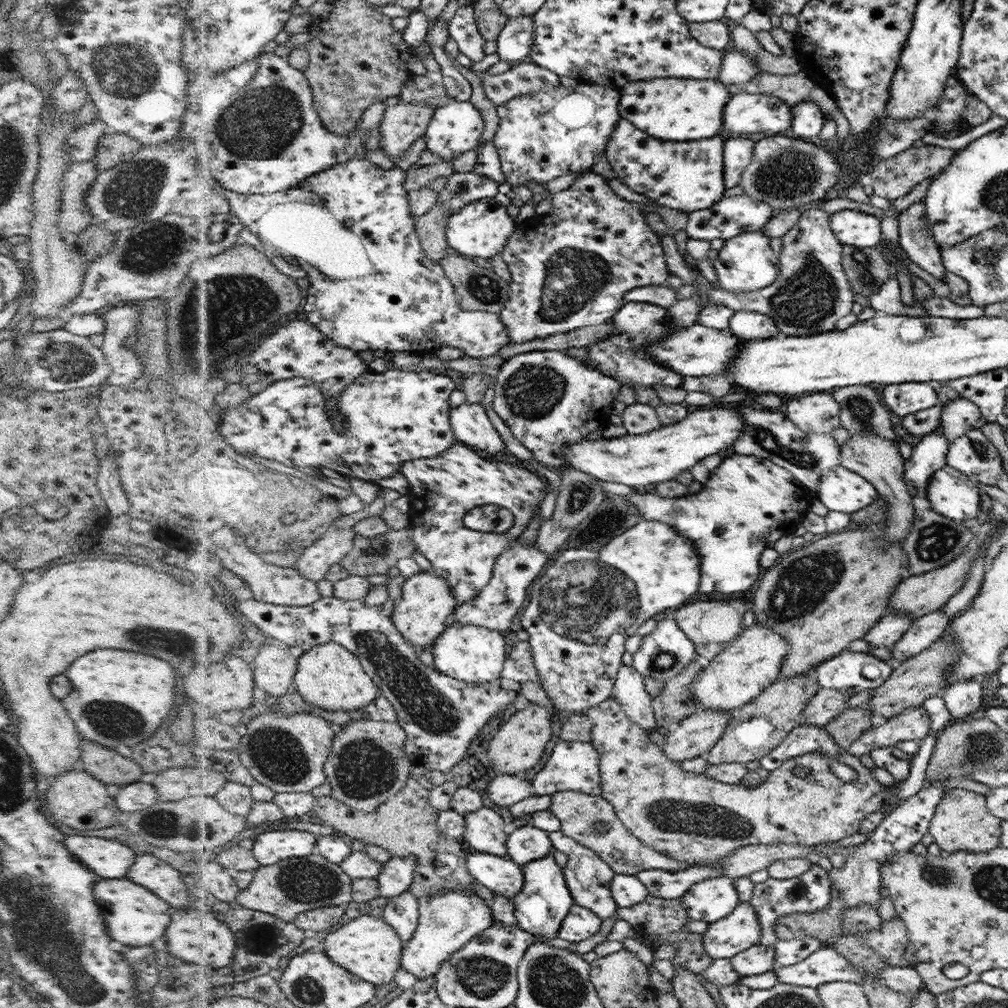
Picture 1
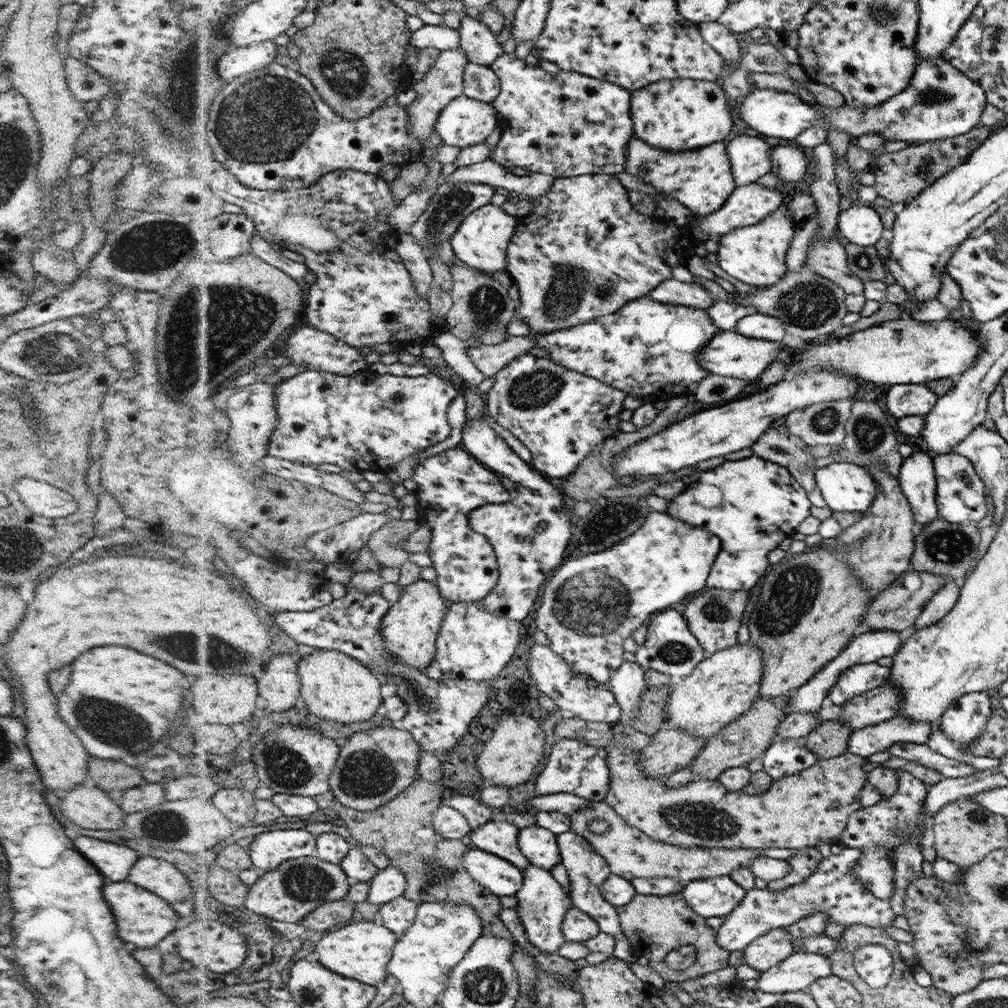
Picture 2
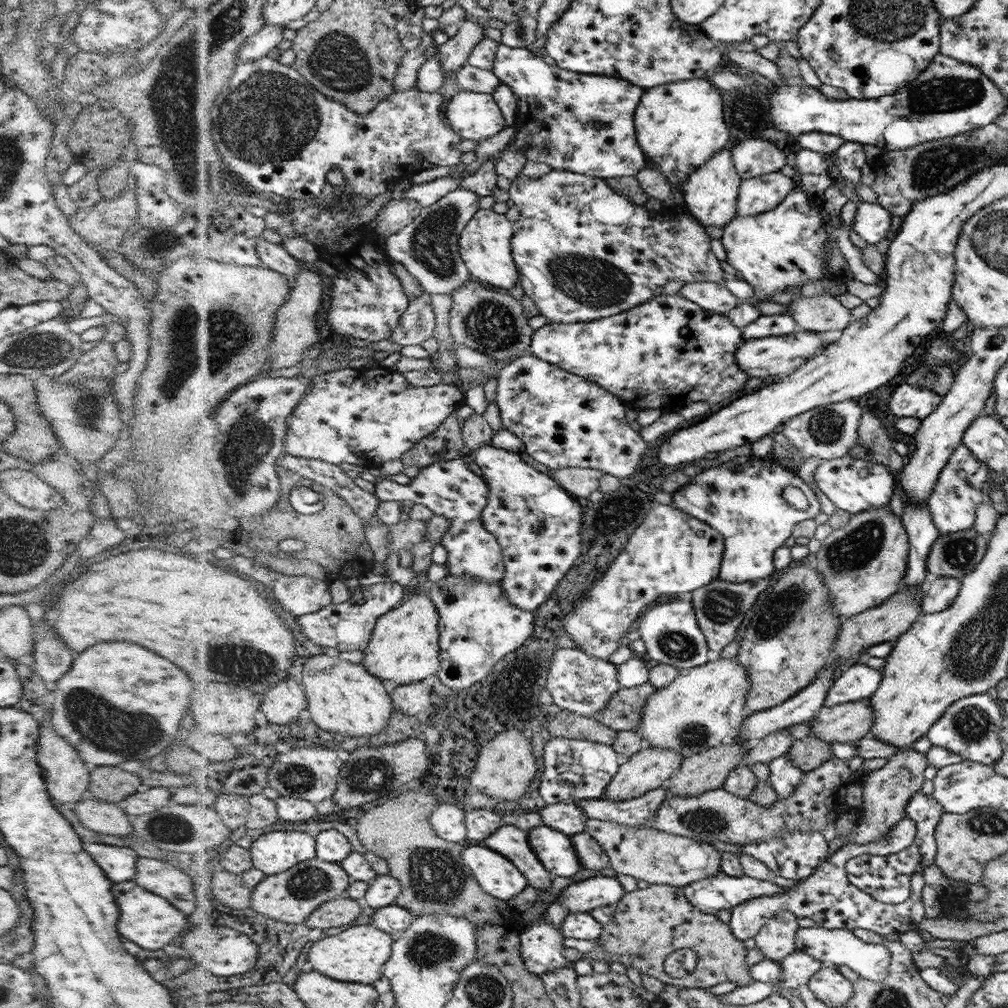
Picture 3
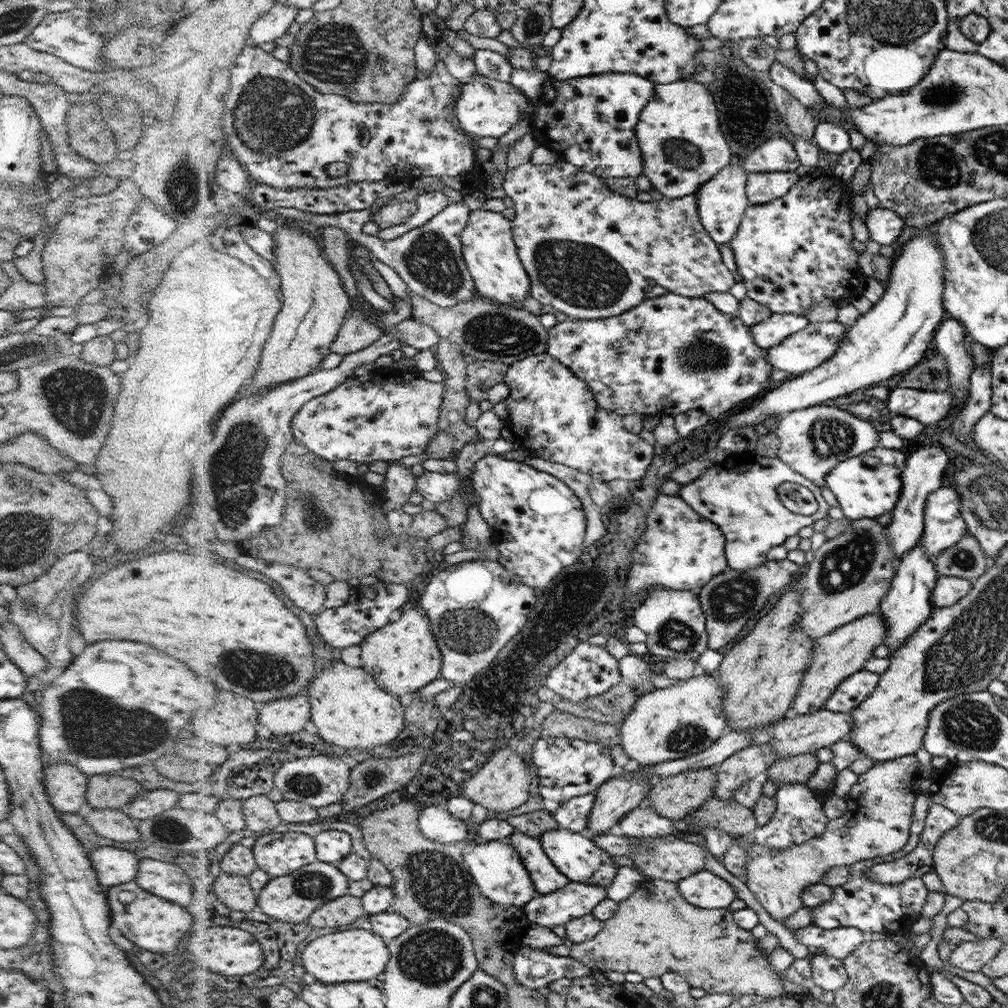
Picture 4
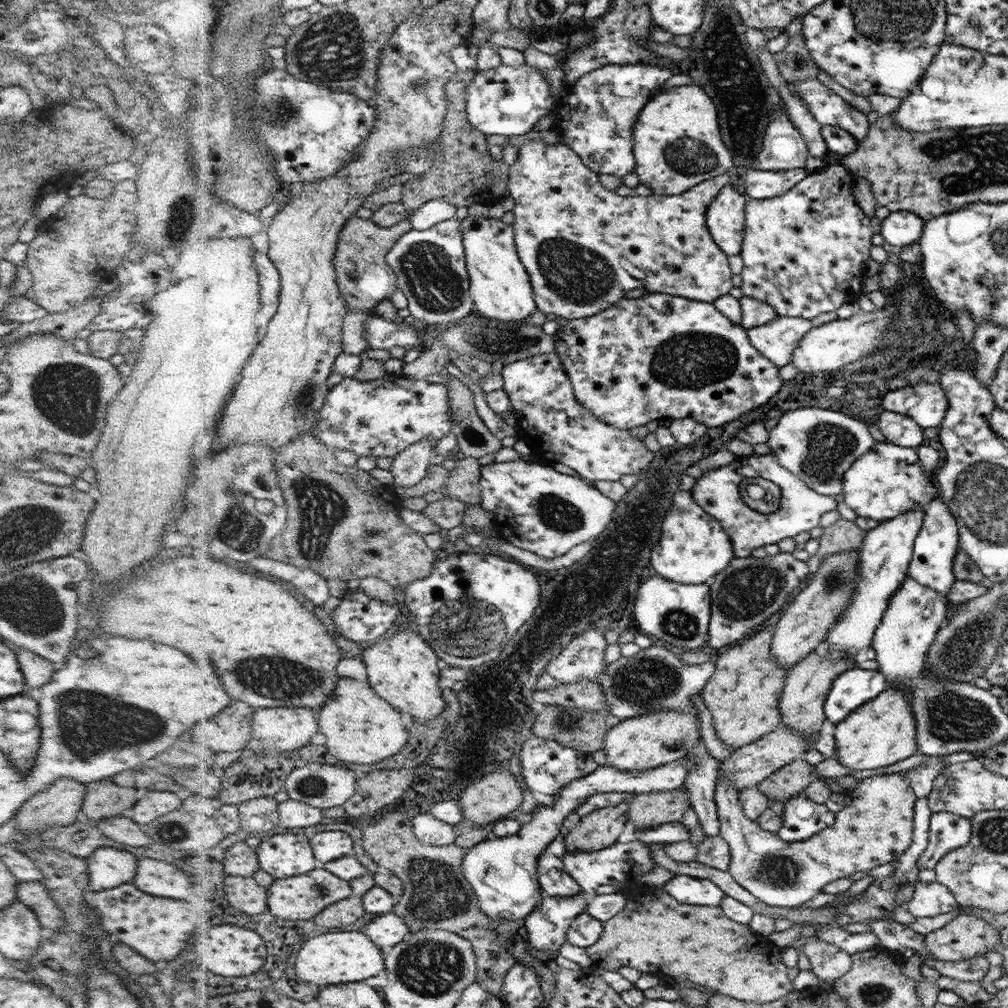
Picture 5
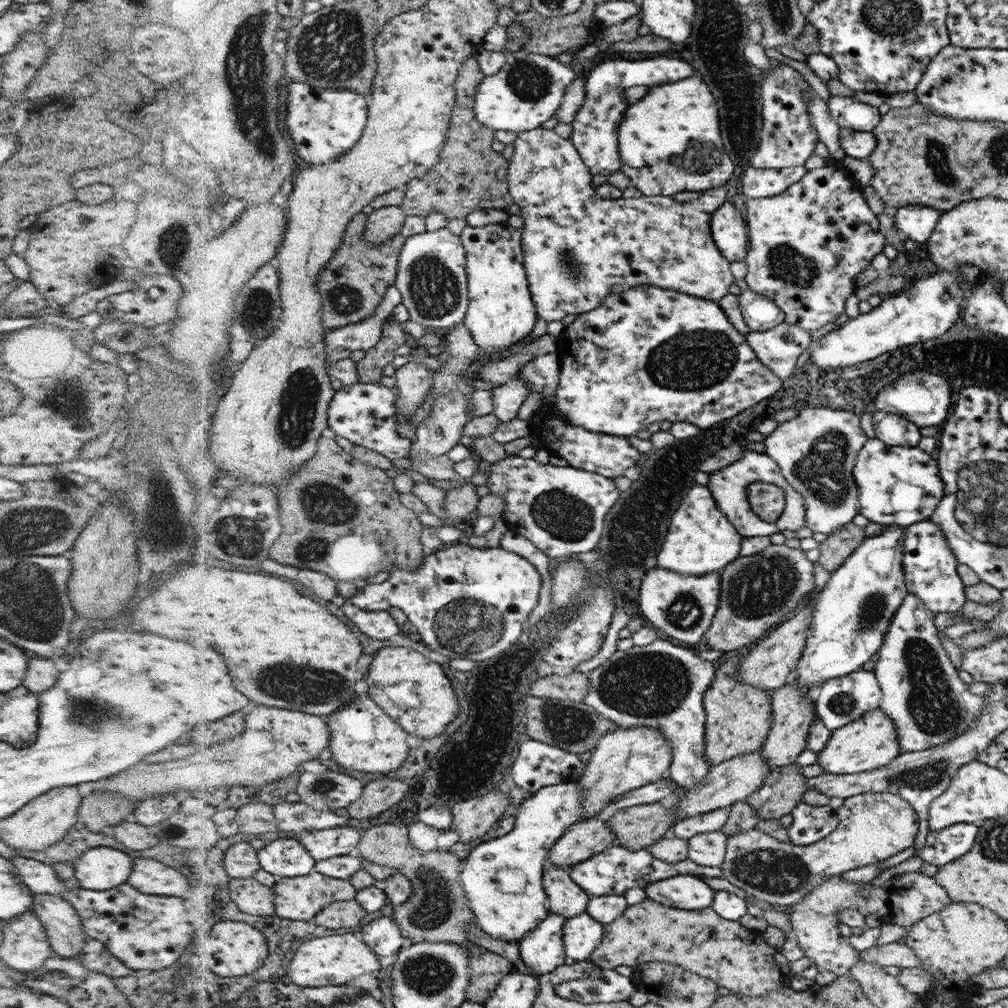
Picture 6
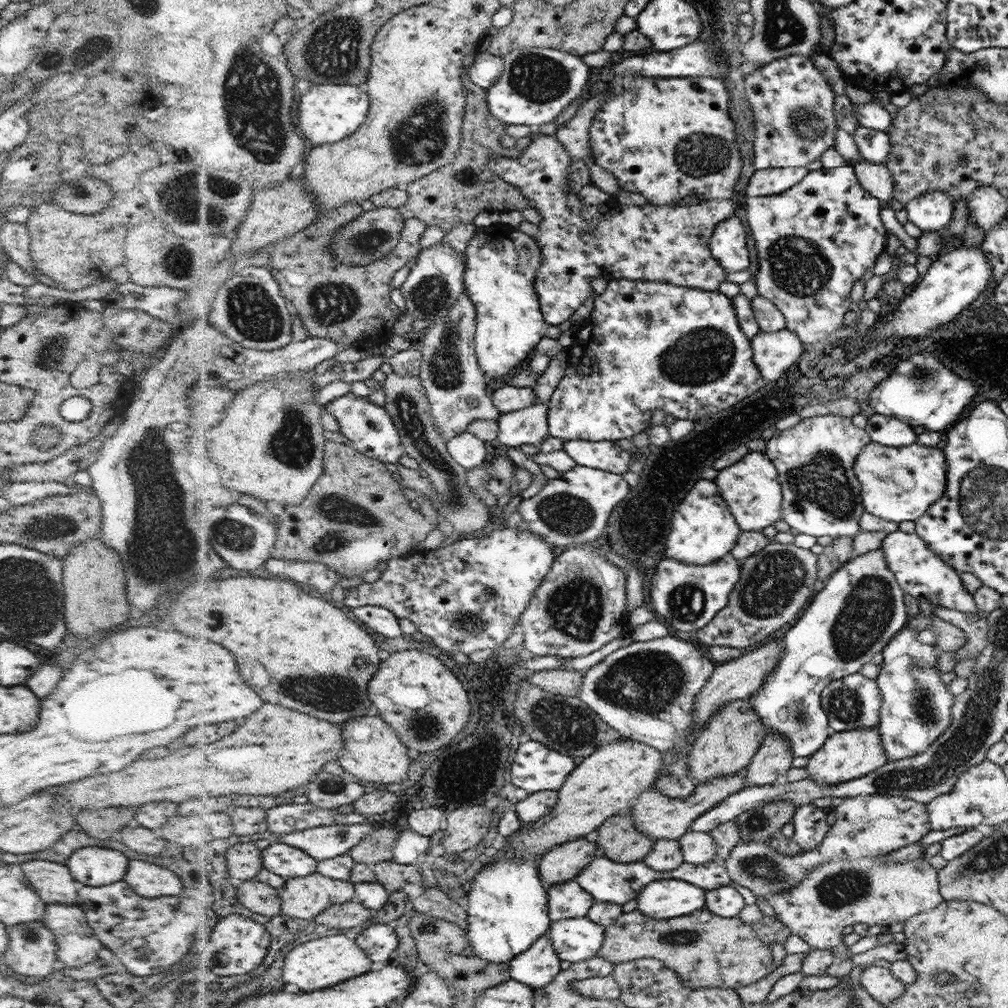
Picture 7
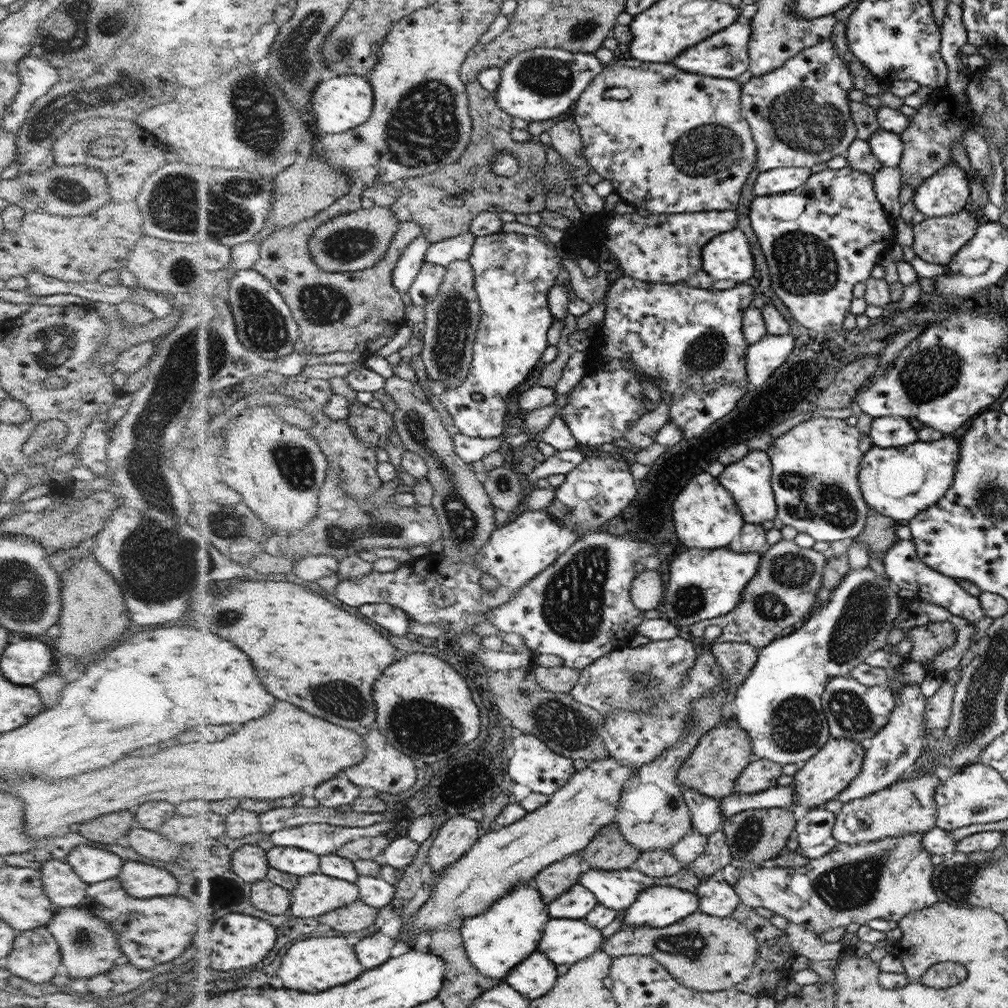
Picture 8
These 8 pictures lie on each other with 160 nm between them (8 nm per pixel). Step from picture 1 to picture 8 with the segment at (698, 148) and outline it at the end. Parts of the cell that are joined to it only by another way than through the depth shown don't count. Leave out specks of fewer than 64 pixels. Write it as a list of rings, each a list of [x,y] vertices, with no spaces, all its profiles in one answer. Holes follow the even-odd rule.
[[[734,228],[709,242],[702,250],[702,270],[717,281],[748,281],[754,274],[754,260],[744,232]]]

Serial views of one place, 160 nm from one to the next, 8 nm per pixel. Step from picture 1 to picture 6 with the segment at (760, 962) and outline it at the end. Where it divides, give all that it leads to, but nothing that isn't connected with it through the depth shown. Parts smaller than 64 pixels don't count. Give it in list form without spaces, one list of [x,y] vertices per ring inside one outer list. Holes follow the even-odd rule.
[[[868,792],[844,800],[837,810],[838,826],[818,842],[806,846],[782,842],[754,827],[727,837],[722,876],[748,895],[791,906],[809,896],[817,886],[839,874],[880,863],[914,845],[918,815],[912,805],[890,792]]]

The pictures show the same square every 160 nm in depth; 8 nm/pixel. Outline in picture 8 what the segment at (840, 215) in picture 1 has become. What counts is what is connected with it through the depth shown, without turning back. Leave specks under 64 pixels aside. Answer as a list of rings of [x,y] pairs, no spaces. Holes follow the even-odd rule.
[[[953,161],[953,164],[939,170],[915,190],[914,206],[925,217],[947,216],[967,208],[970,182],[964,169],[956,164]]]

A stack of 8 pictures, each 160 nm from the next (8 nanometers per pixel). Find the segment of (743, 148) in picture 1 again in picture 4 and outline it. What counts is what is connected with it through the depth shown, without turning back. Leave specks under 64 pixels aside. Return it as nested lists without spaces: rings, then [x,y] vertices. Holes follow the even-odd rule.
[[[784,137],[772,138],[743,160],[747,174],[754,172],[788,172],[801,165],[796,147]]]

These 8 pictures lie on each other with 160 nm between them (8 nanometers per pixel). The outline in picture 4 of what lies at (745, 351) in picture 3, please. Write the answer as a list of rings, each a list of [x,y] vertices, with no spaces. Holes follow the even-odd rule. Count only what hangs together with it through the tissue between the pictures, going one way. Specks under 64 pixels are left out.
[[[817,322],[810,323],[804,329],[791,334],[780,345],[765,349],[766,360],[774,369],[786,371],[790,377],[812,372],[817,369],[824,361],[830,360],[833,354],[840,348],[841,338],[845,337],[848,327],[840,322]]]

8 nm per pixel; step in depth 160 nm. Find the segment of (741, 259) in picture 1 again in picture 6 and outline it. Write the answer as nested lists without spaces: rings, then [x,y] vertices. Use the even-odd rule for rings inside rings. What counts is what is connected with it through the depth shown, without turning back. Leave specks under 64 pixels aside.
[[[830,163],[808,170],[800,181],[778,196],[748,198],[746,218],[750,238],[745,278],[748,289],[776,304],[784,312],[787,323],[794,323],[811,333],[845,313],[846,302],[856,290],[852,280],[866,270],[872,258],[882,252],[886,242],[876,214],[870,210],[852,178],[844,170],[830,168]]]

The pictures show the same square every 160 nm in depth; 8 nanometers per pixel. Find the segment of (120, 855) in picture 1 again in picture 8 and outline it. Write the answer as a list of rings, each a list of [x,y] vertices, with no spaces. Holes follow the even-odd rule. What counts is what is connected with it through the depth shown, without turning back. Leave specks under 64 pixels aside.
[[[90,845],[74,848],[66,858],[74,872],[88,885],[116,878],[124,860],[120,856]]]

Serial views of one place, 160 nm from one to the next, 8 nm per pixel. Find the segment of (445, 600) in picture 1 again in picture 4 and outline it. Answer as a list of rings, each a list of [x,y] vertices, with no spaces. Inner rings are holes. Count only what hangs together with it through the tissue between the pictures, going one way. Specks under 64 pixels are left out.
[[[422,607],[408,609],[389,625],[372,633],[362,644],[364,668],[372,673],[379,683],[394,696],[404,696],[404,694],[416,695],[420,689],[437,681],[443,675],[445,656],[433,630],[433,622],[429,614]]]

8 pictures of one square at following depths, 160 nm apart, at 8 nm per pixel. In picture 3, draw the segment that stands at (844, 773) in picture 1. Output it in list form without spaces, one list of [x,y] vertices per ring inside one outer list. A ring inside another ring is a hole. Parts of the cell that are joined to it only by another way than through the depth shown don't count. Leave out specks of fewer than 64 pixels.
[[[788,755],[772,760],[769,766],[770,776],[767,781],[774,788],[776,794],[778,794],[778,799],[784,800],[784,798],[788,798],[796,790],[796,786],[800,784],[800,780],[804,777],[805,772],[798,770],[788,760]]]

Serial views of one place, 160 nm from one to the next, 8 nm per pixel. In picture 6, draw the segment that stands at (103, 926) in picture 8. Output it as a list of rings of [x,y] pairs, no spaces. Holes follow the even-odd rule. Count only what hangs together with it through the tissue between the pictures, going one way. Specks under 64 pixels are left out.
[[[57,894],[33,895],[33,912],[44,925],[54,953],[70,958],[83,952],[87,936],[76,909]]]

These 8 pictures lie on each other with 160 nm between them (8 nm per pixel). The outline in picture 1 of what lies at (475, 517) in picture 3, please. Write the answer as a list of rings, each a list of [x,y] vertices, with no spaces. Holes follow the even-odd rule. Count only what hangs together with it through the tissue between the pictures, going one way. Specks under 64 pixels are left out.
[[[462,444],[451,446],[444,454],[434,458],[407,462],[403,465],[402,472],[408,478],[411,486],[408,496],[411,500],[412,529],[414,540],[419,546],[418,550],[432,562],[433,570],[437,575],[447,578],[458,605],[476,597],[489,584],[497,558],[528,528],[530,520],[534,518],[534,510],[550,492],[547,482],[544,482],[538,474],[522,468],[522,465],[506,464],[504,460],[496,460],[496,457],[486,456],[478,450]],[[482,505],[507,508],[513,515],[513,525],[505,533],[485,533],[467,527],[464,523],[466,514],[476,506]]]

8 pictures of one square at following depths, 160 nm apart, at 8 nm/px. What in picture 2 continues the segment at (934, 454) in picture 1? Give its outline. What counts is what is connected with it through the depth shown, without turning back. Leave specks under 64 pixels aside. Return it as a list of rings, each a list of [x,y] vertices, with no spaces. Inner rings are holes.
[[[916,451],[901,464],[899,478],[919,528],[939,518],[936,461],[931,454]]]

